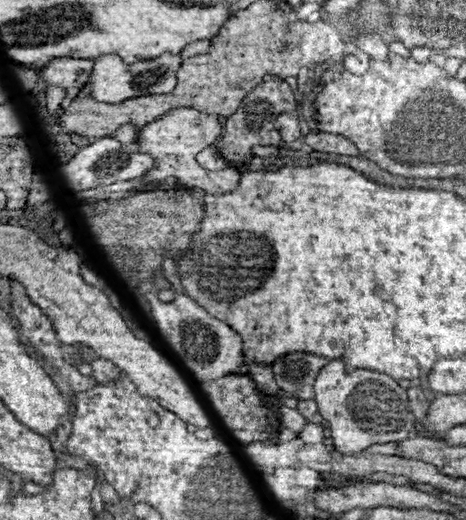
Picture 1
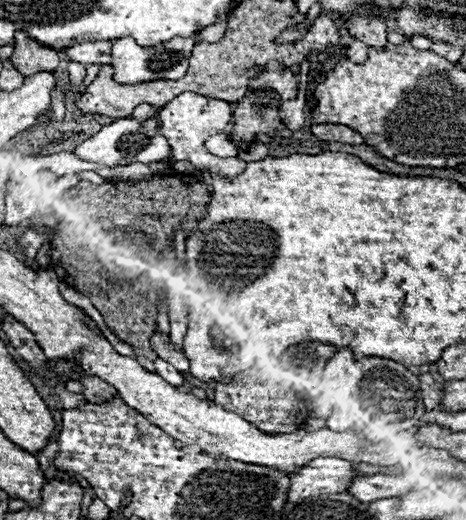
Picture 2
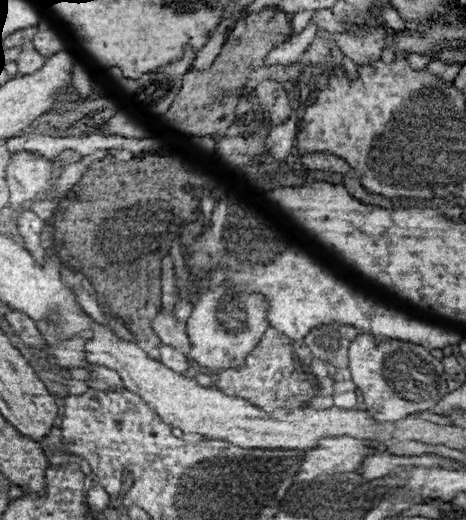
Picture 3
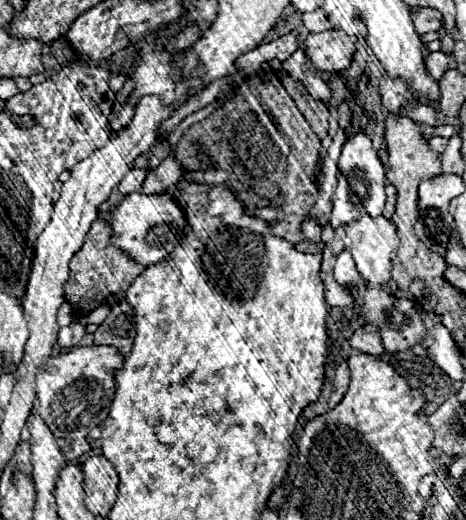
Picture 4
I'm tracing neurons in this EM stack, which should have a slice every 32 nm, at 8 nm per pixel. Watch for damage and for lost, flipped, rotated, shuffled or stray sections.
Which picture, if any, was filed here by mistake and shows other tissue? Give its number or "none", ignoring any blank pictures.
none

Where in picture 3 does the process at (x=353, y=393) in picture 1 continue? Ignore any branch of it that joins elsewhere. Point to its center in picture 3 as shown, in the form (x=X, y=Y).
(x=399, y=379)

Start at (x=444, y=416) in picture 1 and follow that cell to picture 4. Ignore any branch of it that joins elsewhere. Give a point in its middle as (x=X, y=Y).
(x=69, y=487)

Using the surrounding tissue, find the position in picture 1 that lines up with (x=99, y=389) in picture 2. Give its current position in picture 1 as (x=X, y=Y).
(x=112, y=373)

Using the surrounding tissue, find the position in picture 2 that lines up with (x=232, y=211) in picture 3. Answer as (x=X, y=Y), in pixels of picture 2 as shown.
(x=203, y=239)

